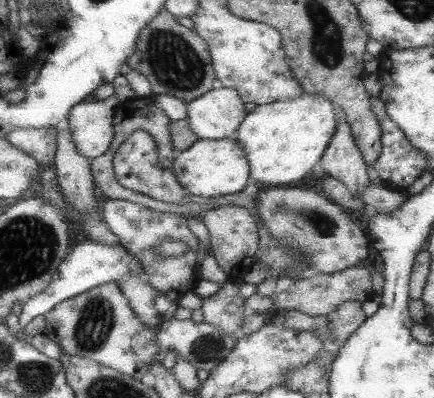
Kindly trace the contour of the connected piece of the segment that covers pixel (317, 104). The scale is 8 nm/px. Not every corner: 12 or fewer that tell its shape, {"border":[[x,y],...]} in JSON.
{"border":[[307,93],[257,105],[234,139],[252,180],[302,180],[335,133],[336,106]]}

